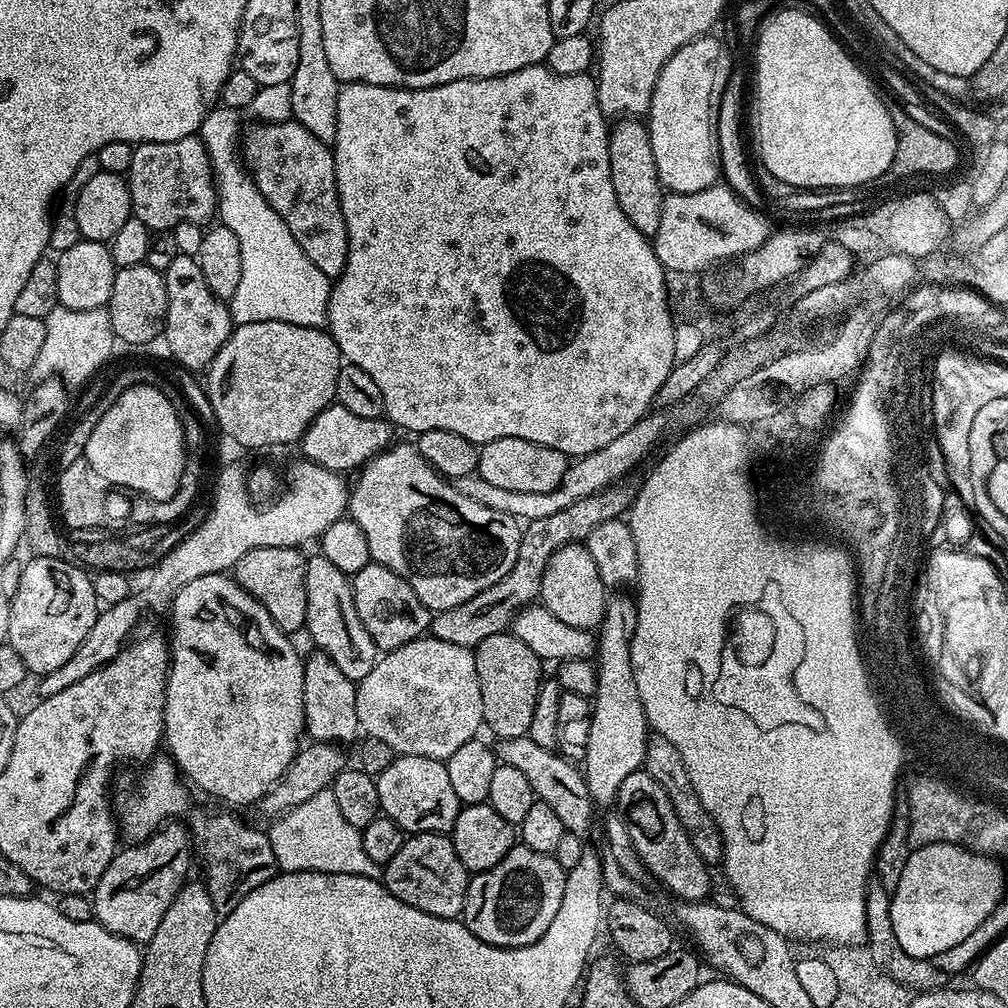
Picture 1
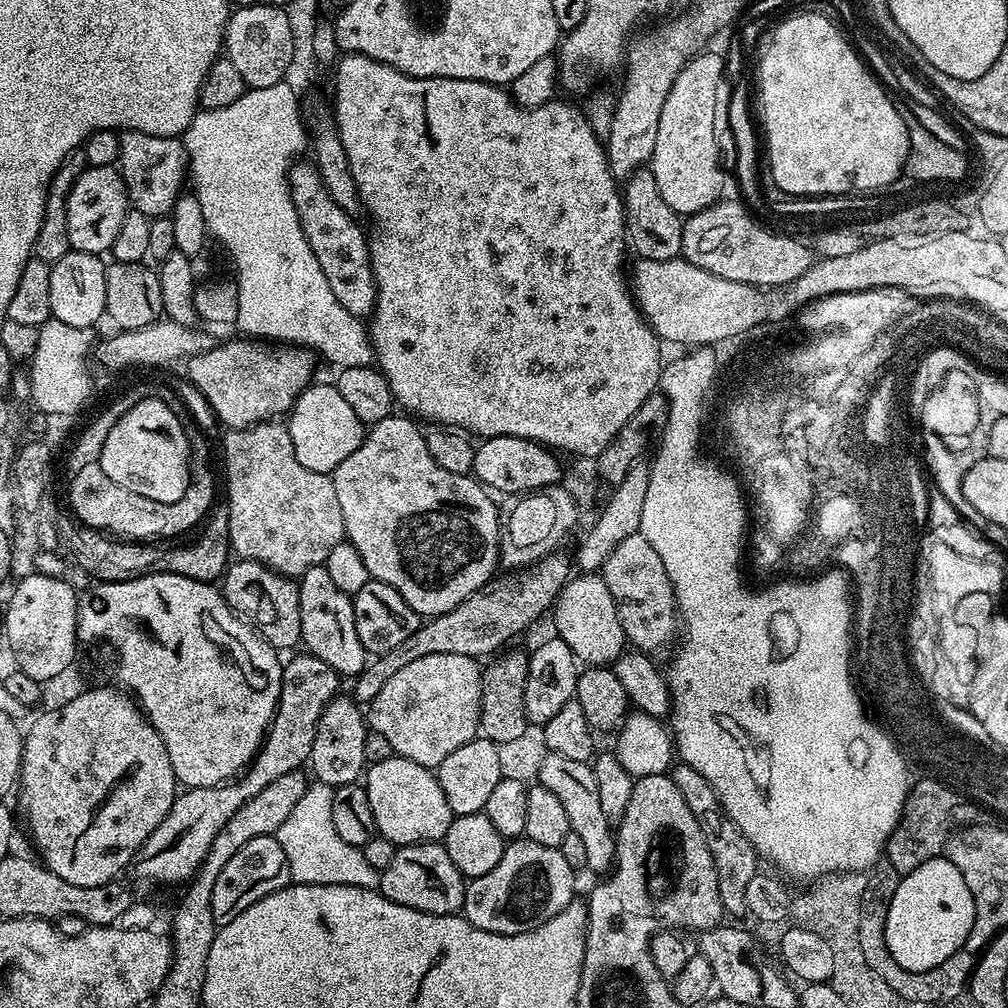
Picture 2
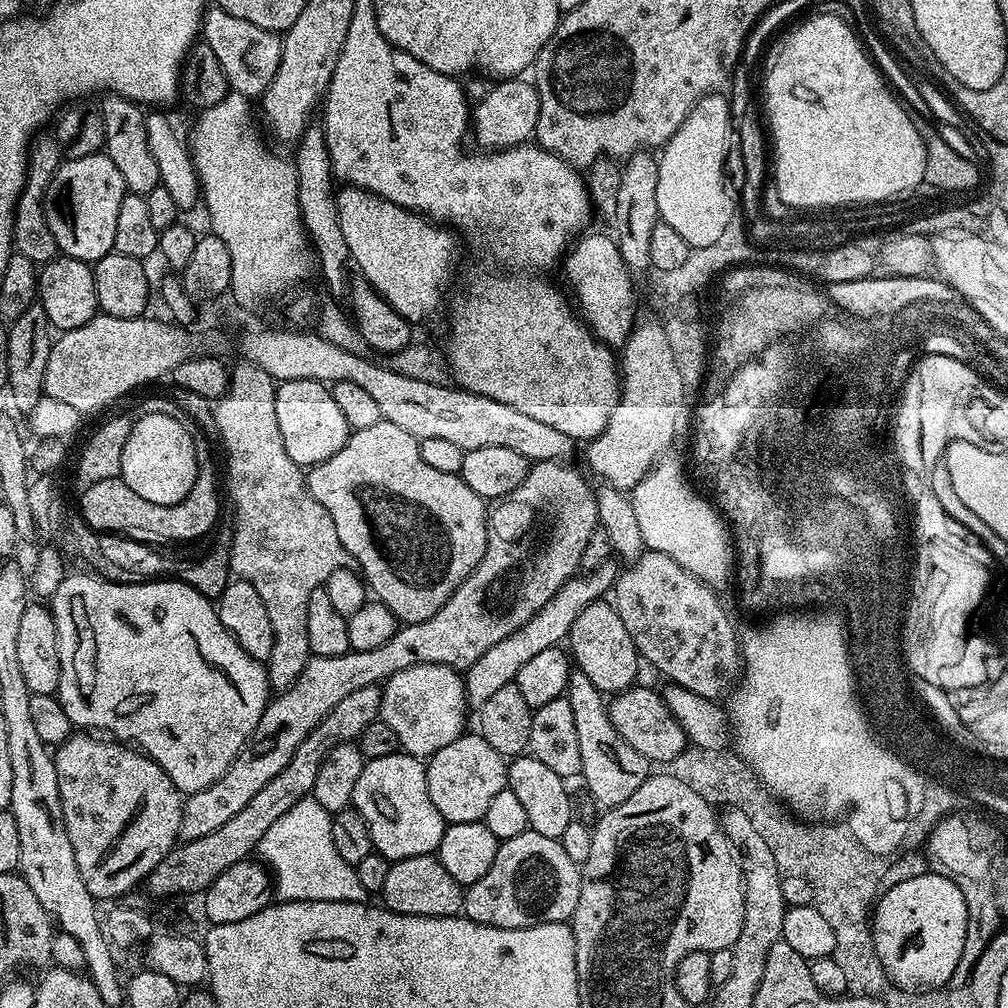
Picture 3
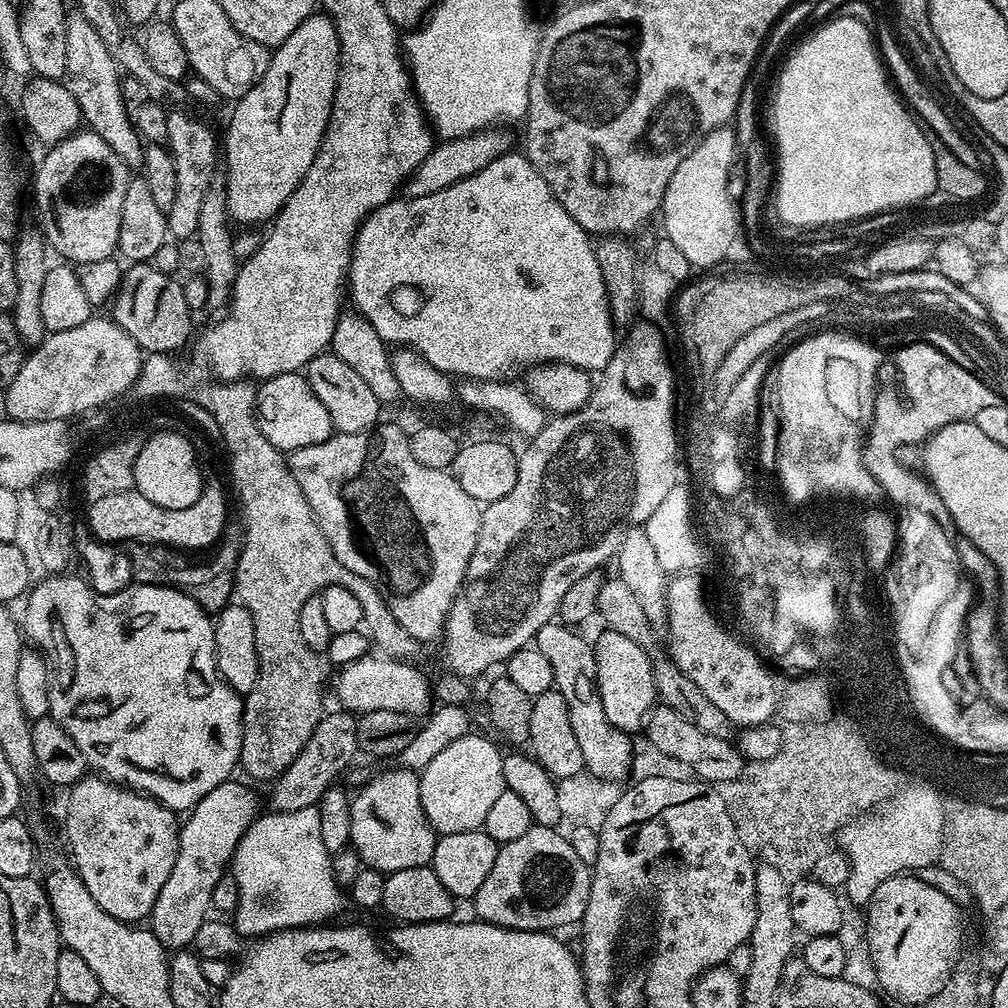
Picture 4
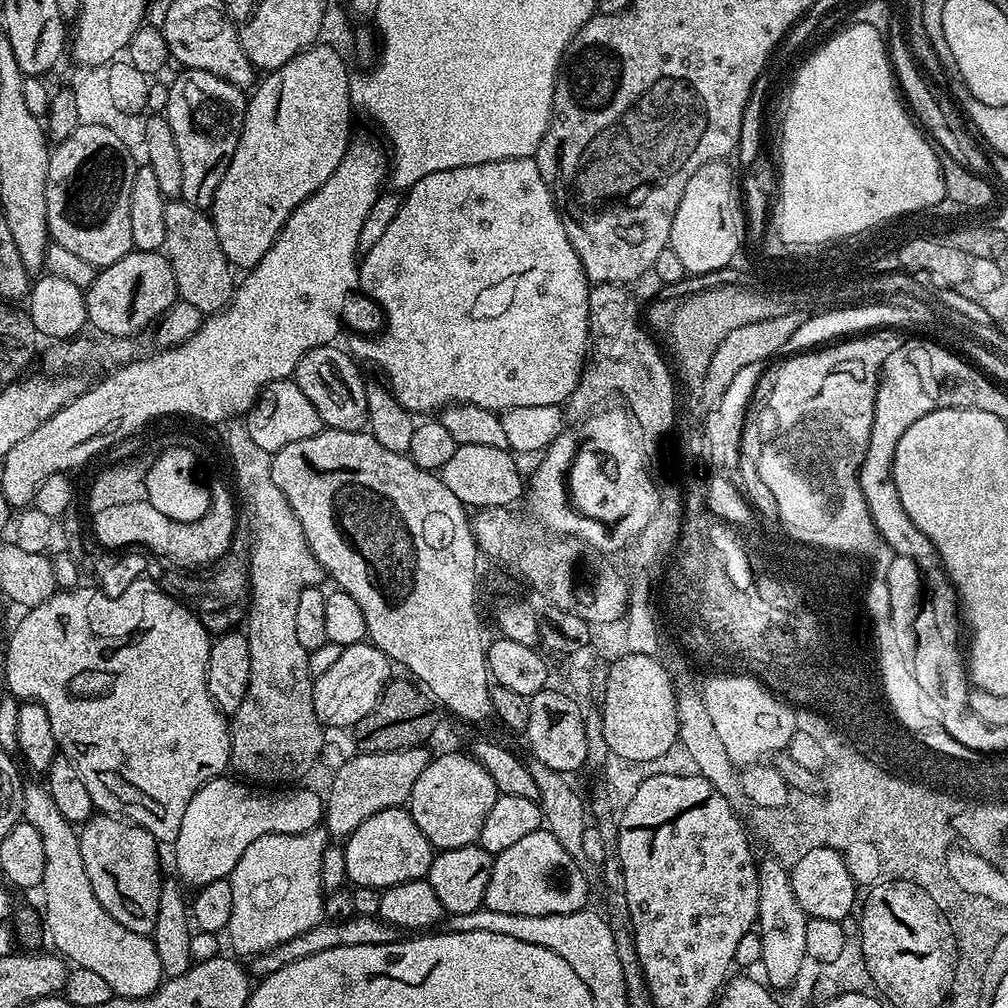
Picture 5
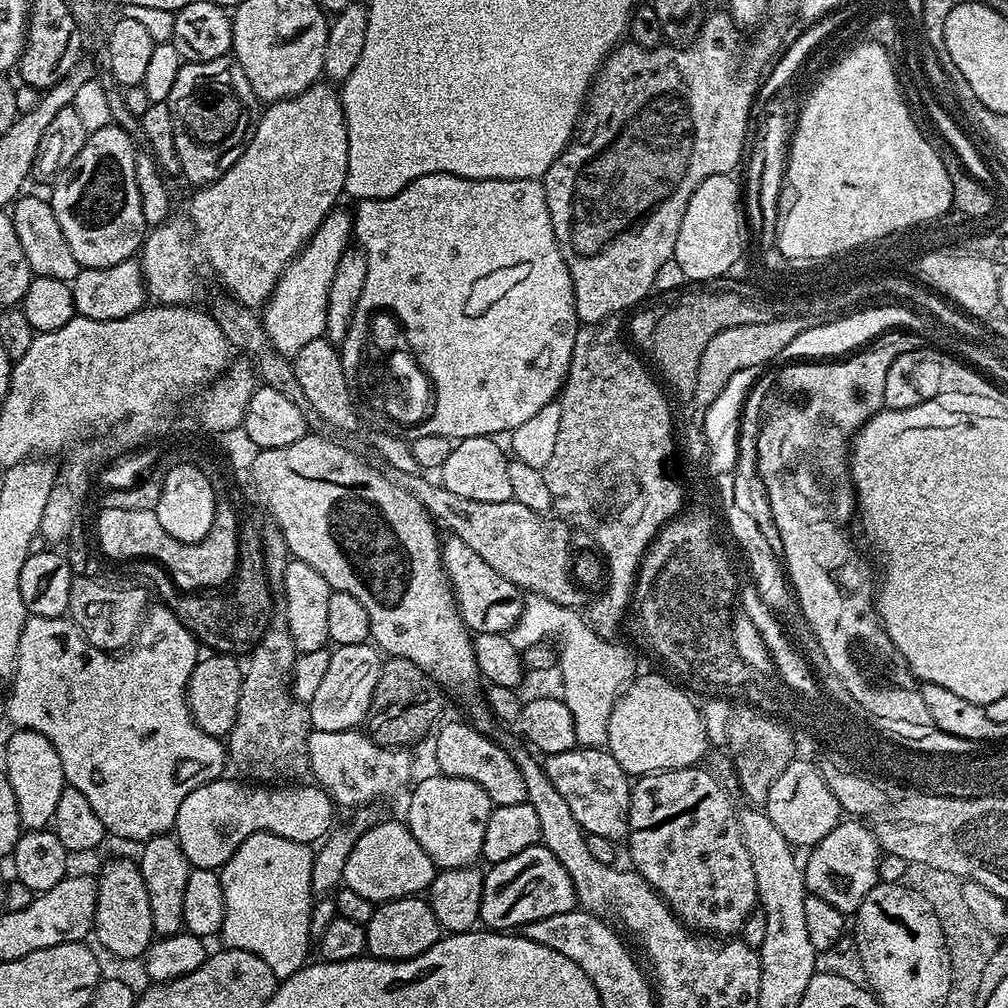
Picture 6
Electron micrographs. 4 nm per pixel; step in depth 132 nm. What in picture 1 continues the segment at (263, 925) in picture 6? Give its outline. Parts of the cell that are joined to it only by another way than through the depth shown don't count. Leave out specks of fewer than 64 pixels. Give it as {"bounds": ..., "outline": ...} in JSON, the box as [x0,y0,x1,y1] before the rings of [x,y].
{"bounds":[266,788,382,880],"outline":[[[324,788],[314,798],[306,798],[302,806],[290,810],[285,816],[275,817],[271,821],[272,829],[267,829],[266,835],[270,842],[270,850],[274,850],[277,869],[286,872],[325,872],[326,874],[354,874],[362,878],[380,880],[382,876],[381,865],[375,864],[362,847],[361,829],[350,826],[334,799],[331,788]]]}

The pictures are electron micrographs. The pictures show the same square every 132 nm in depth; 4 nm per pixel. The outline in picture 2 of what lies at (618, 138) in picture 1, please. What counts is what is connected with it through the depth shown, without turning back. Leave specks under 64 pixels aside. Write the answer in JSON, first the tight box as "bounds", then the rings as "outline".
{"bounds":[622,167,684,260],"outline":[[[651,167],[639,168],[633,176],[628,177],[622,188],[624,201],[624,231],[626,244],[632,248],[641,260],[675,260],[681,255],[682,230],[684,220],[679,212],[666,206],[666,198],[658,190],[658,182],[654,182],[654,174]]]}

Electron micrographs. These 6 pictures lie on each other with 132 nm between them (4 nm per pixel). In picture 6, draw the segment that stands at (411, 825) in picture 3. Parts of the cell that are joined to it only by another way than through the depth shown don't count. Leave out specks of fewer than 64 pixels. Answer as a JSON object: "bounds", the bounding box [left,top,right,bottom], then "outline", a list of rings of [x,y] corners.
{"bounds":[342,819,437,902],"outline":[[[381,819],[373,828],[367,828],[358,842],[354,842],[354,850],[350,850],[350,858],[346,858],[342,884],[362,894],[362,898],[383,902],[427,893],[437,871],[436,863],[422,846],[418,846],[418,838],[414,838],[407,823]]]}

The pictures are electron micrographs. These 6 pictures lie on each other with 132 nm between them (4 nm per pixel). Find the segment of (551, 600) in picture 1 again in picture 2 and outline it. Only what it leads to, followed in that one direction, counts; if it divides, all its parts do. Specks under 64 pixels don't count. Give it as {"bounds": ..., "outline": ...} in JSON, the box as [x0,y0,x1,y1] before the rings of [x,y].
{"bounds":[555,574,626,666],"outline":[[[600,574],[573,575],[556,600],[555,612],[555,635],[570,646],[577,661],[588,666],[608,666],[626,651],[626,637],[614,598]]]}

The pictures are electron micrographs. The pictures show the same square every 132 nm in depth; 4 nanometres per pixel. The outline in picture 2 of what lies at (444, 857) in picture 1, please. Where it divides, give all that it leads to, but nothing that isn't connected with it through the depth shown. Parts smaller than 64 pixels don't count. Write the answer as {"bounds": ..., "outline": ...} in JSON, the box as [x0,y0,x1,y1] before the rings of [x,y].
{"bounds":[378,842,466,916],"outline":[[[433,842],[431,844],[406,844],[397,847],[390,866],[380,874],[380,887],[378,891],[390,902],[398,902],[398,906],[410,906],[410,910],[418,910],[435,916],[451,916],[459,913],[464,906],[464,890],[466,877],[454,866],[450,854],[446,854],[443,843]]]}

